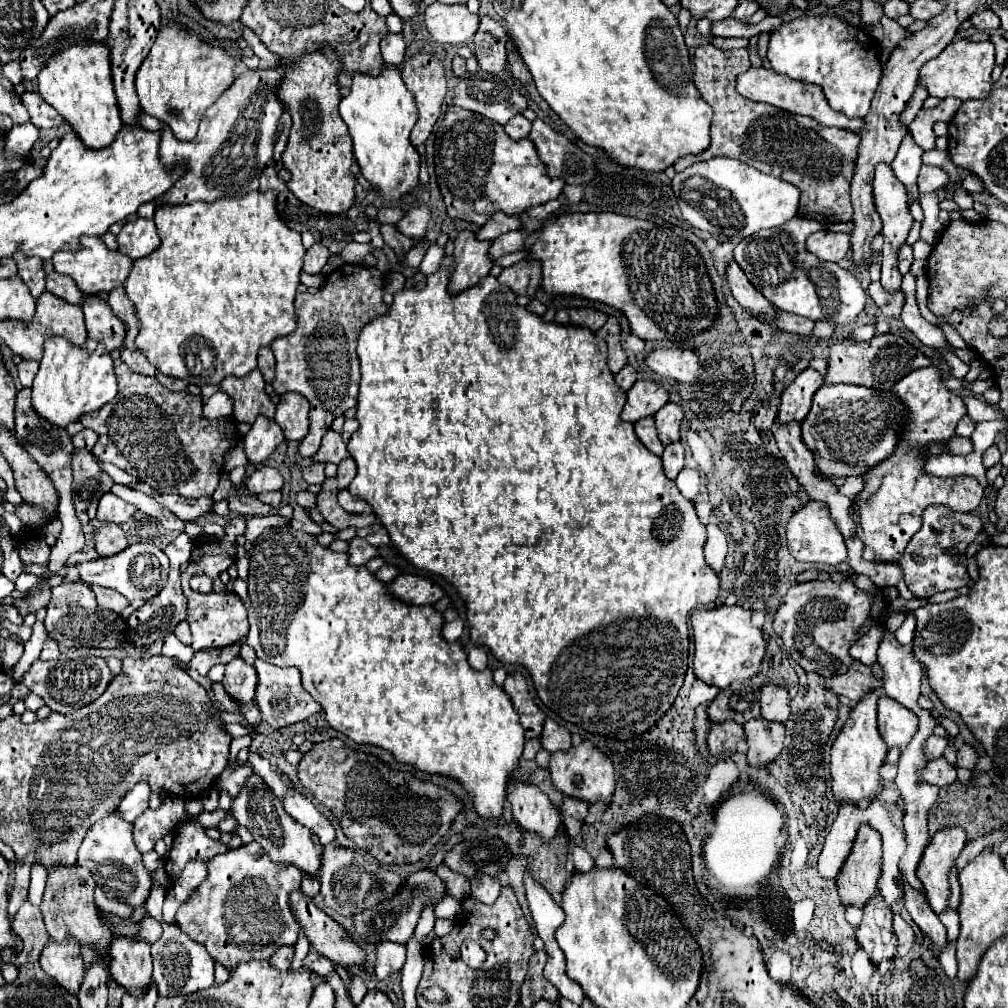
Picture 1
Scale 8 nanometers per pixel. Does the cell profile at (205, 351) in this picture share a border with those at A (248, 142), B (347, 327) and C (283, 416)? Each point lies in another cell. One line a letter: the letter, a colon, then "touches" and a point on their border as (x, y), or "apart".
A: touches (207, 201)
B: touches (296, 321)
C: apart

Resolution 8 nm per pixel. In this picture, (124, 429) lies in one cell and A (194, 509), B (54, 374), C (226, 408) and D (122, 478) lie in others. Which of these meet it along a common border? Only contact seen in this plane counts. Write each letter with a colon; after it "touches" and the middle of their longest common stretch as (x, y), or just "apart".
A: touches (185, 496)
B: touches (112, 397)
C: touches (211, 419)
D: touches (120, 468)

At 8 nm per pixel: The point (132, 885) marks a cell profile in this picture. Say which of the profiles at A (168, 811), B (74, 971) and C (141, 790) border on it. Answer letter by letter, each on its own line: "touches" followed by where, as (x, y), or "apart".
A: touches (134, 839)
B: apart
C: touches (123, 816)

